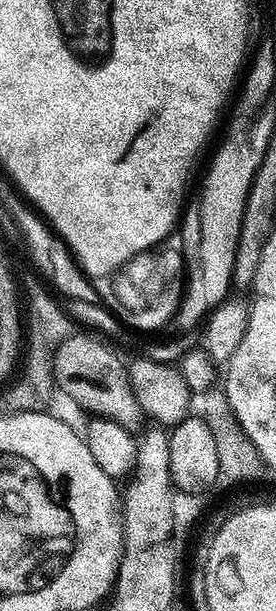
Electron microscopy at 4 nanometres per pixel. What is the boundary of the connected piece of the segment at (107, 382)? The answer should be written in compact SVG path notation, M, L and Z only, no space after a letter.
M74 332L64 338L54 352L53 377L60 393L62 390L71 401L86 406L92 415L115 420L115 424L130 432L140 431L143 413L139 400L135 400L135 392L131 392L126 363L121 363L120 356L111 347L104 346L100 337L81 333Z

